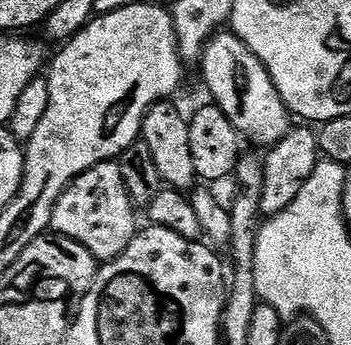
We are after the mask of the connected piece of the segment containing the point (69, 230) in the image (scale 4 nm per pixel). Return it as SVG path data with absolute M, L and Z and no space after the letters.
M115 160L100 161L82 175L74 178L64 189L64 194L56 200L50 226L53 234L74 239L97 262L112 261L136 238L137 206L133 205L122 183L122 171Z

